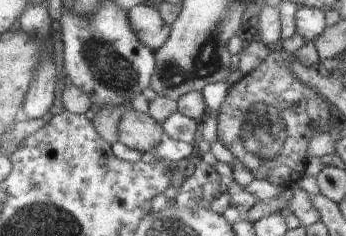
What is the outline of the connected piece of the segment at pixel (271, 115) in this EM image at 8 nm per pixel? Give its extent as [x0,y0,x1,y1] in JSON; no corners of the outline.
[217,51,329,188]

